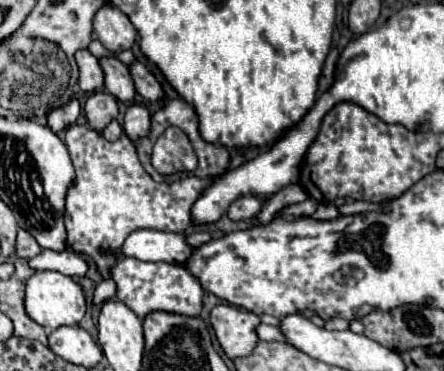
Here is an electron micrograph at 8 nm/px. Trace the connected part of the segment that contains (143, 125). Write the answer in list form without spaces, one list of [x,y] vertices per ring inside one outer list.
[[[130,105],[124,115],[124,133],[132,137],[132,143],[136,143],[140,137],[146,137],[150,129],[150,113],[142,105]]]

